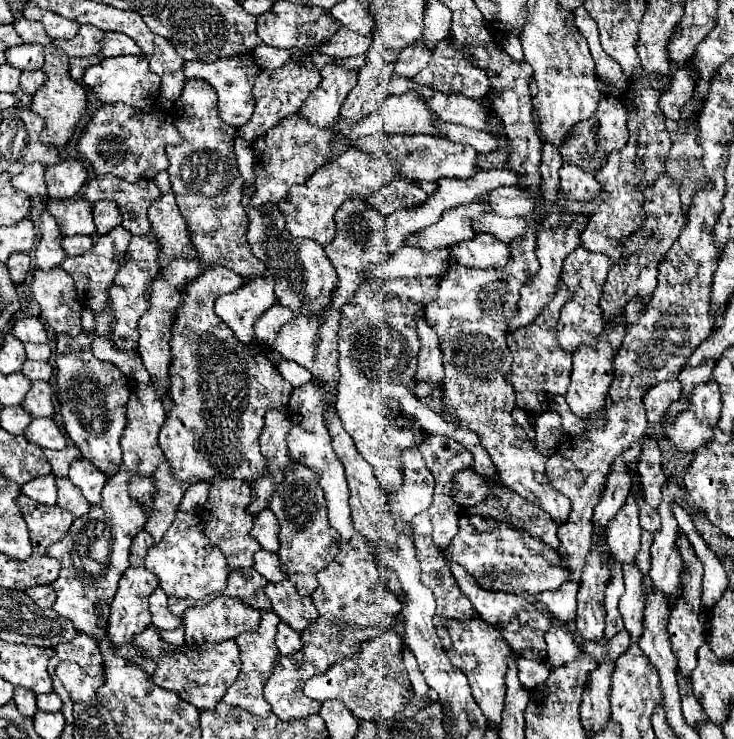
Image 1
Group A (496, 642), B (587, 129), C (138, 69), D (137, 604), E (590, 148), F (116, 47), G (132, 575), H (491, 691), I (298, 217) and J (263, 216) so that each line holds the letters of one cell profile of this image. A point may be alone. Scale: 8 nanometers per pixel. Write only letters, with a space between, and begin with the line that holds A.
A H
B E
C
D G
F
I
J

